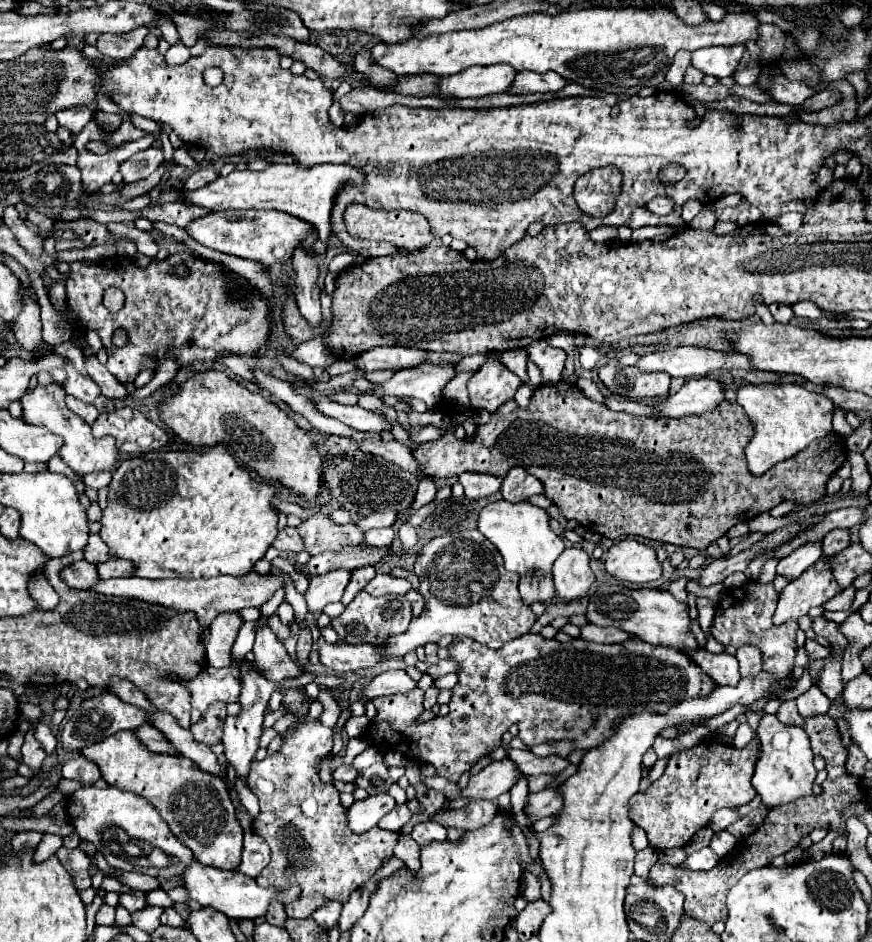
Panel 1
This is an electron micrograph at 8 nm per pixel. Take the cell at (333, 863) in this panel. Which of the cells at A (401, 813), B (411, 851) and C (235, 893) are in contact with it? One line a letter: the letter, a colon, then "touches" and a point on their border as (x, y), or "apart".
A: touches (386, 829)
B: touches (394, 844)
C: touches (283, 888)

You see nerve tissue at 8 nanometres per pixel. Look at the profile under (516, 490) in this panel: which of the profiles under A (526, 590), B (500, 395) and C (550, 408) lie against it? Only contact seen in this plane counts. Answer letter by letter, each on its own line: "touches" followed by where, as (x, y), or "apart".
A: apart
B: apart
C: touches (529, 473)

